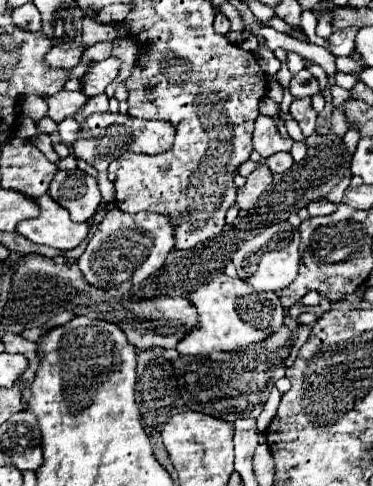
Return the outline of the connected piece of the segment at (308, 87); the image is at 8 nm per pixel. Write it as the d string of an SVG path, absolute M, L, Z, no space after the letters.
M302 68L290 82L290 94L294 98L304 98L304 96L314 96L320 92L320 86L318 86L318 80L306 70Z

